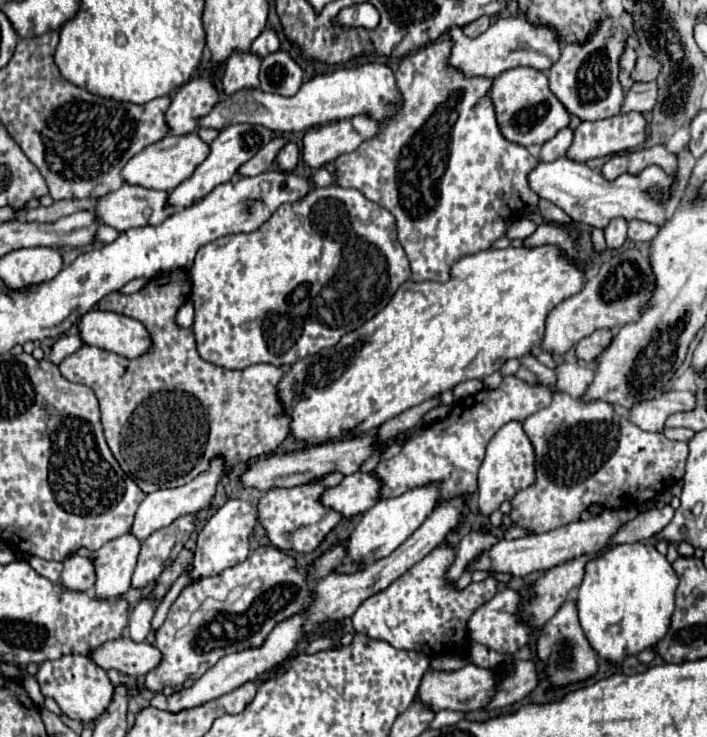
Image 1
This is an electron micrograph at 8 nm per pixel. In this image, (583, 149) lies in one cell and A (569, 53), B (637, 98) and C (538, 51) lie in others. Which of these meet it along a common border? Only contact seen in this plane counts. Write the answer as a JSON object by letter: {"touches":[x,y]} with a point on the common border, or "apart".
{"A":{"touches":[602,118]},"B":{"touches":[631,111]},"C":"apart"}

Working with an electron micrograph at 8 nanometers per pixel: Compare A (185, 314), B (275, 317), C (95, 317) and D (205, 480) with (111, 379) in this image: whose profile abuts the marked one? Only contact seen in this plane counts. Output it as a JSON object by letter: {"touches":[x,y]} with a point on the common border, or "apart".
{"A":{"touches":[176,314]},"B":{"touches":[227,367]},"C":{"touches":[128,317]},"D":{"touches":[194,476]}}

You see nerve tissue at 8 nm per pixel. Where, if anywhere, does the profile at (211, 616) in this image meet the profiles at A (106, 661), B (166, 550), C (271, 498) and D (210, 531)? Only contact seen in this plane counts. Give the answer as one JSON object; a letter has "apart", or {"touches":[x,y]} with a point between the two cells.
{"A":{"touches":[160,660]},"B":"apart","C":{"touches":[278,548]},"D":{"touches":[223,571]}}

